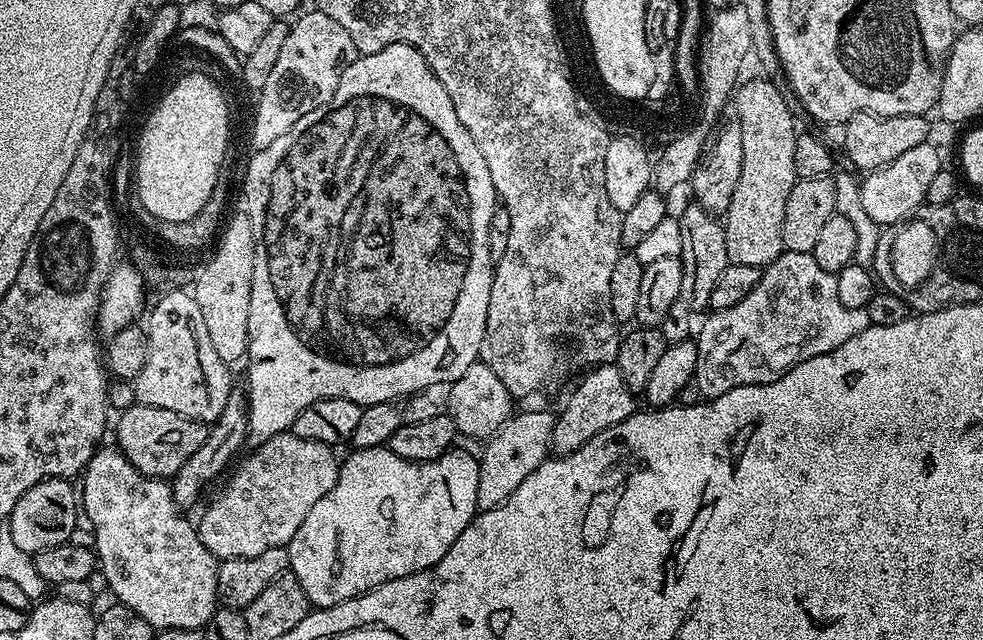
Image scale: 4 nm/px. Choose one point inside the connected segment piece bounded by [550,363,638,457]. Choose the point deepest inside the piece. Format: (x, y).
(602, 400)

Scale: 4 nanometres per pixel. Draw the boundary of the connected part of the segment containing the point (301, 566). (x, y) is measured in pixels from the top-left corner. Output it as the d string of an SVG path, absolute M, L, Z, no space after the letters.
M386 446L357 448L339 461L340 473L334 490L326 494L306 514L306 522L298 526L298 534L288 545L288 566L305 591L313 609L338 606L350 598L358 598L394 578L409 576L433 568L454 546L458 534L476 517L480 462L475 455L453 447L437 460L419 464L398 458Z

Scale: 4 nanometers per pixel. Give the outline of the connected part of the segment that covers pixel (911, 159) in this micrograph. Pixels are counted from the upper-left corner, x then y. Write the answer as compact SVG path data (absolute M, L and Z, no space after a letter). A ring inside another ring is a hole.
M932 142L914 146L914 150L906 150L906 154L894 158L894 162L875 168L859 181L862 208L876 225L899 225L907 221L925 203L926 189L940 171L942 171L940 152Z

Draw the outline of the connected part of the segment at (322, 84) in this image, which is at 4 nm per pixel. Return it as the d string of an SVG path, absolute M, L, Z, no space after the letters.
M318 10L311 11L305 16L295 17L296 24L291 25L289 37L261 89L264 93L264 112L258 116L266 116L264 130L273 138L286 134L286 130L290 130L302 114L310 114L310 110L318 110L318 106L330 102L330 98L334 98L334 90L338 90L338 82L342 82L342 74L358 55L345 28L338 26L334 18Z

